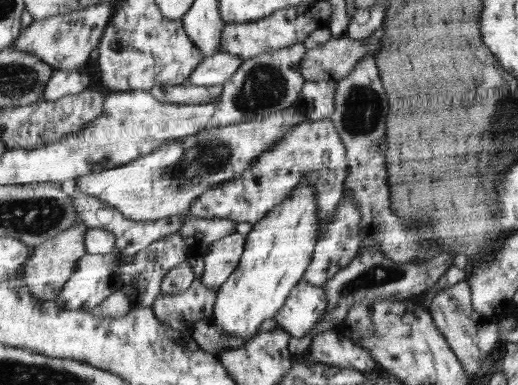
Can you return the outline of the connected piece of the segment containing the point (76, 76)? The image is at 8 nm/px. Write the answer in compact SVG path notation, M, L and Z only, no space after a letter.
M56 70L44 89L43 99L59 100L60 97L81 93L89 87L89 76L82 70Z

